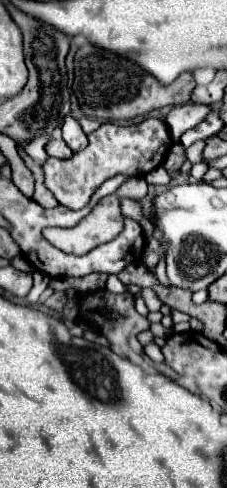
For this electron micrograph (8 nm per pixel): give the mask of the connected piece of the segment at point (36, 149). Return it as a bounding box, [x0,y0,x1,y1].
[25,122,62,166]

